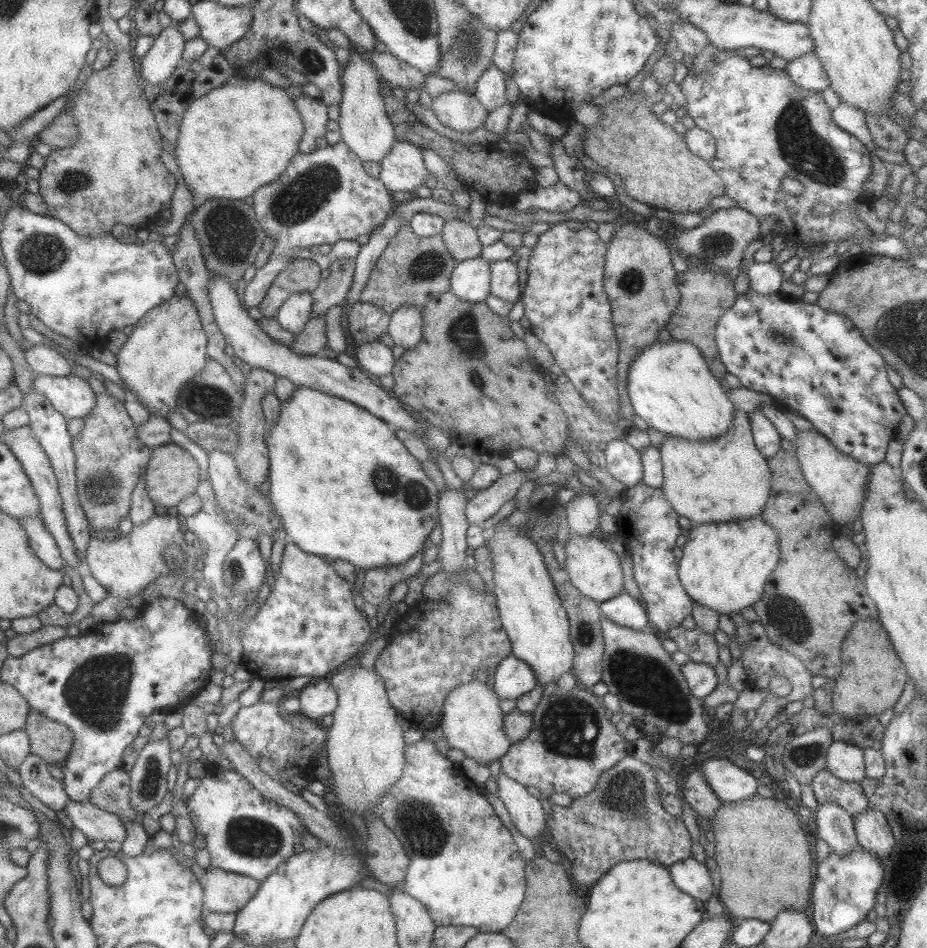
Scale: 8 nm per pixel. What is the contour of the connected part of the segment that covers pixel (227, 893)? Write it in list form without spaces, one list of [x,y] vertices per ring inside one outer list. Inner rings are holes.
[[[213,867],[204,870],[200,881],[205,912],[221,914],[236,913],[259,888],[251,878]]]

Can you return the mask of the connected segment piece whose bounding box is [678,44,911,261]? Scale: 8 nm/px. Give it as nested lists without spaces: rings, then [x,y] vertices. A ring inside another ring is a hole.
[[[710,44],[699,56],[687,59],[687,73],[678,85],[686,98],[687,111],[695,127],[711,134],[716,151],[711,168],[724,182],[724,195],[736,206],[752,214],[758,221],[773,218],[781,224],[784,234],[799,234],[814,240],[814,244],[843,242],[859,244],[863,253],[883,255],[899,260],[908,260],[907,242],[891,235],[881,240],[873,237],[873,232],[857,216],[854,204],[873,201],[873,196],[863,191],[863,184],[871,174],[871,154],[862,142],[839,129],[831,116],[831,109],[825,105],[821,92],[803,90],[795,86],[789,75],[781,69],[767,64],[751,66],[746,58],[736,54],[736,49],[723,50]],[[783,178],[795,178],[803,184],[803,193],[788,195],[780,187]],[[823,203],[833,208],[830,215],[811,215],[814,204]]]

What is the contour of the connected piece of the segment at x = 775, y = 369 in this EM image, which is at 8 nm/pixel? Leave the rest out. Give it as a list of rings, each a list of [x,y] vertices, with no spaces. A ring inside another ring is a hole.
[[[749,289],[743,294],[737,295],[731,308],[723,312],[719,317],[719,321],[717,321],[717,325],[715,326],[714,340],[718,351],[717,354],[719,354],[720,362],[723,364],[726,373],[738,378],[742,388],[771,396],[781,407],[801,415],[813,425],[815,431],[826,436],[827,440],[831,442],[839,452],[847,454],[847,456],[852,457],[855,461],[869,466],[884,461],[886,446],[891,438],[893,438],[893,434],[895,434],[895,430],[898,428],[899,421],[906,411],[898,398],[897,391],[889,384],[885,370],[887,365],[883,361],[883,358],[877,351],[869,346],[863,339],[863,336],[861,336],[858,328],[855,328],[845,315],[823,310],[817,304],[809,304],[803,301],[788,301],[783,299],[779,293],[764,295],[757,294],[755,291]]]

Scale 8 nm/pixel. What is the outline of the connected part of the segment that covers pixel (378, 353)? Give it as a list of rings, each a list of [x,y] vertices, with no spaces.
[[[380,341],[364,343],[355,348],[357,367],[367,372],[373,379],[392,372],[394,359],[391,348]]]

